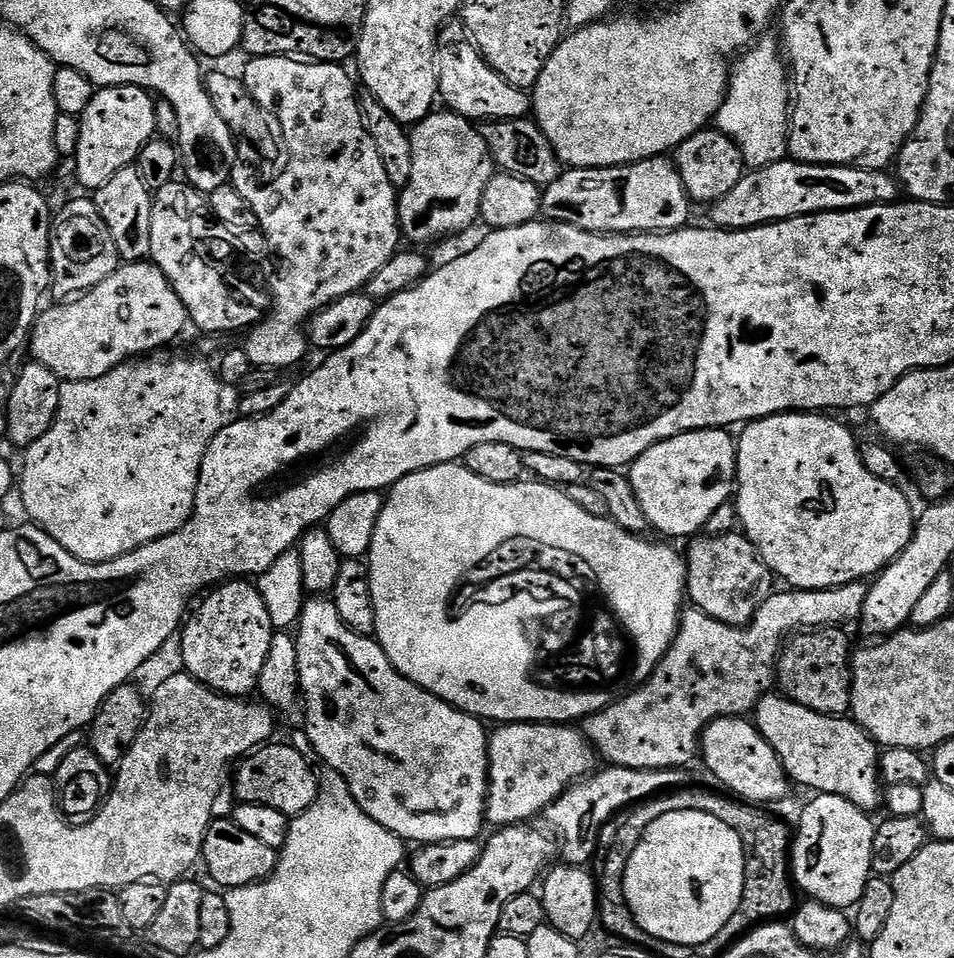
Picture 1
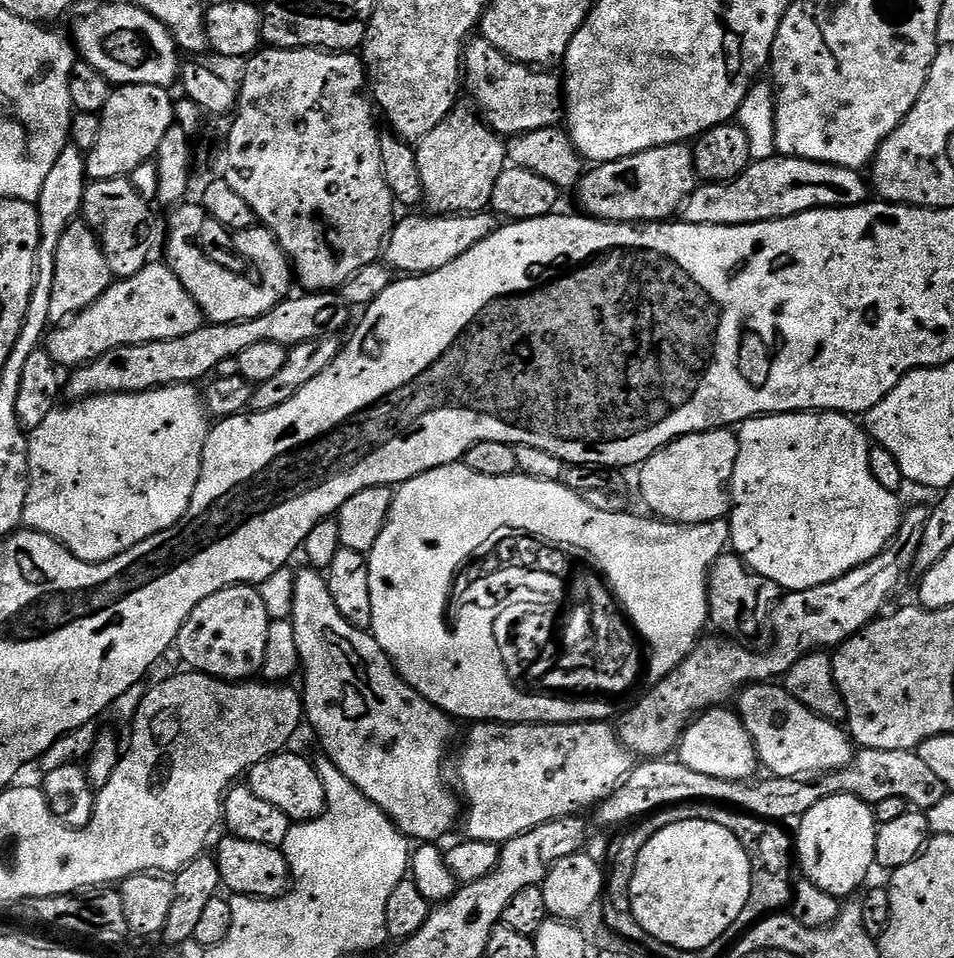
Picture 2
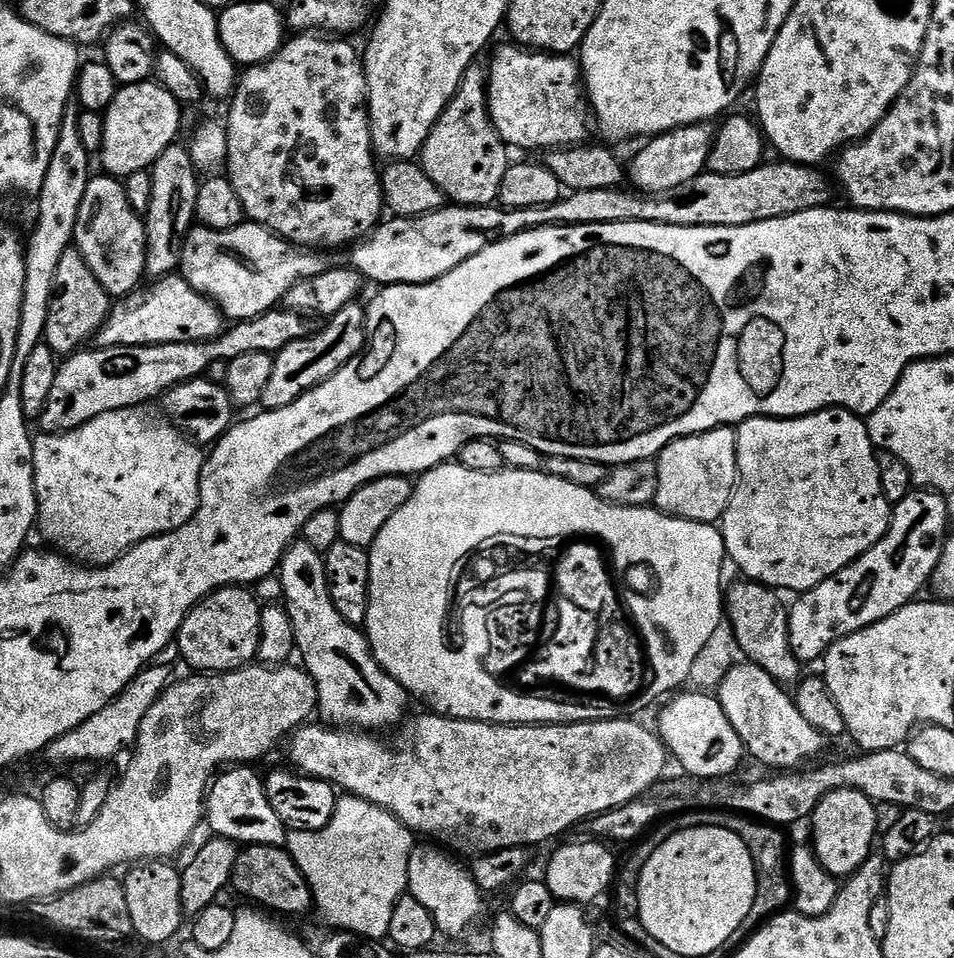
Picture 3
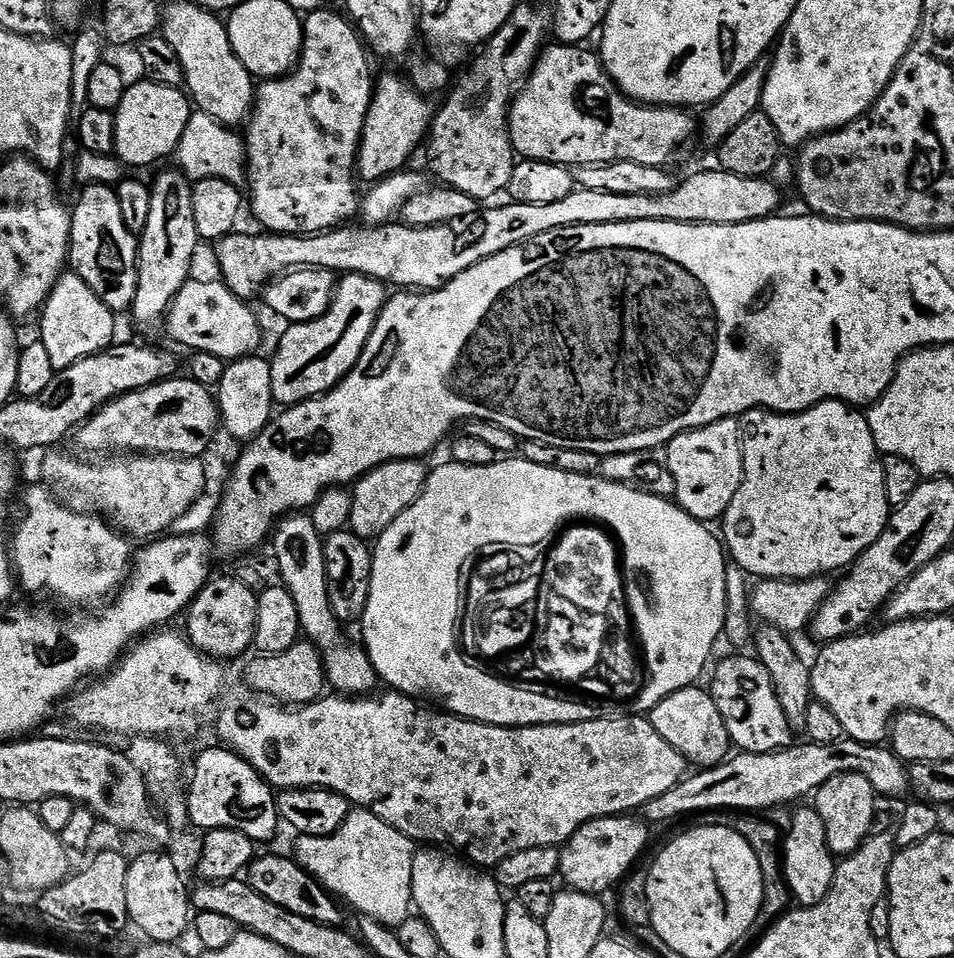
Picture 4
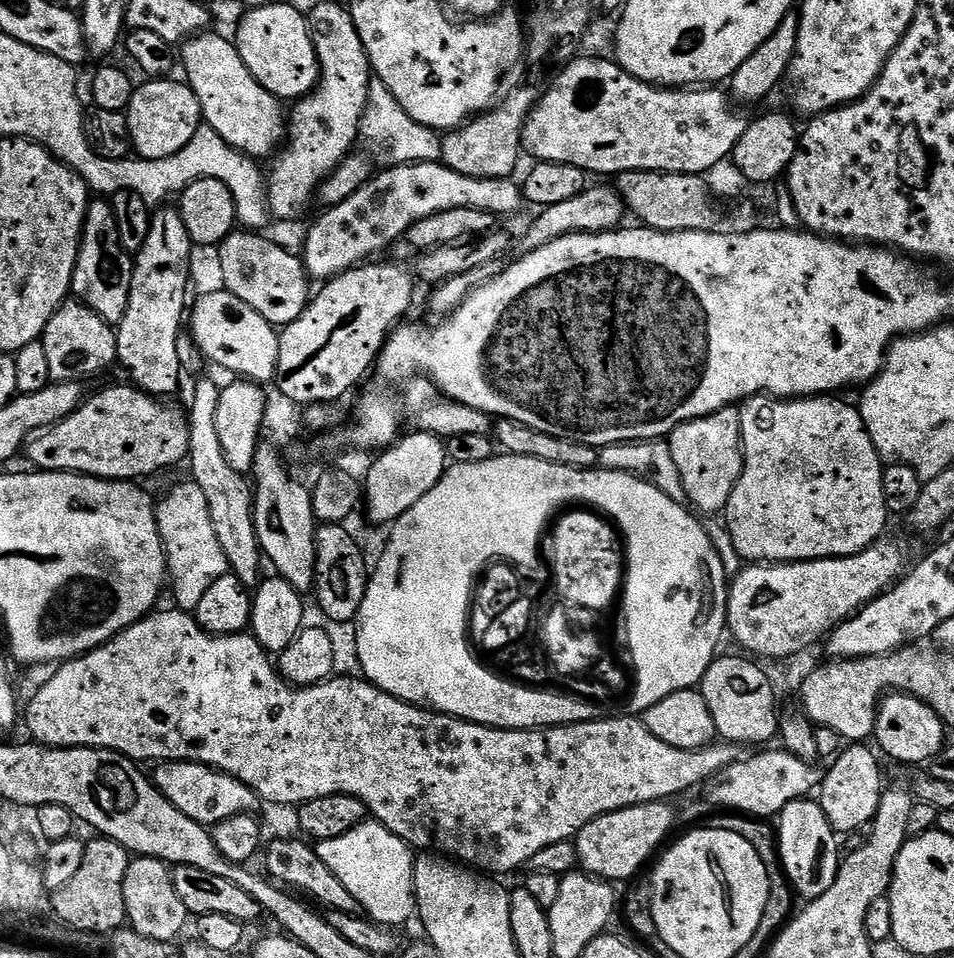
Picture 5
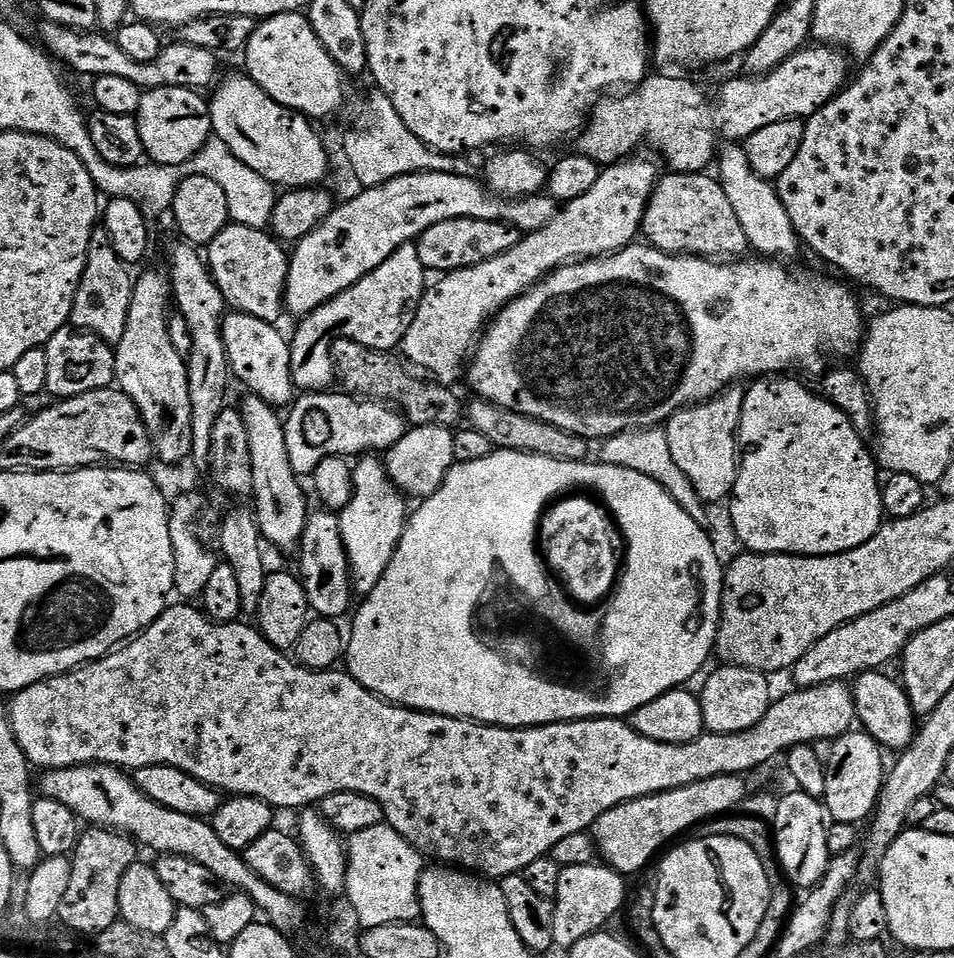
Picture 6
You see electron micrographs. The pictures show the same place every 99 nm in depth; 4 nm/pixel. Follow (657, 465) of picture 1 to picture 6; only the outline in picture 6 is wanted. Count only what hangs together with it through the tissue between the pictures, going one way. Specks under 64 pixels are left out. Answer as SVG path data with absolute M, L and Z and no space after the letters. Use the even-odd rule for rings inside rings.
M729 386L719 396L677 412L666 425L670 452L679 469L693 483L701 499L712 506L719 500L727 501L736 484L738 433L744 393L743 387Z

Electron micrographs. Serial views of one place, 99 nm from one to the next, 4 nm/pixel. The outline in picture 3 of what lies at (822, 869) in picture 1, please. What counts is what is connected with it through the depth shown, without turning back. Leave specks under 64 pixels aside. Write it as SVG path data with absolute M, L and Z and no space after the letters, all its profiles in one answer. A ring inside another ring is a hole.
M846 788L834 790L822 798L816 812L810 818L812 824L811 847L820 860L820 865L837 878L853 876L873 855L872 843L877 843L876 805L866 794Z

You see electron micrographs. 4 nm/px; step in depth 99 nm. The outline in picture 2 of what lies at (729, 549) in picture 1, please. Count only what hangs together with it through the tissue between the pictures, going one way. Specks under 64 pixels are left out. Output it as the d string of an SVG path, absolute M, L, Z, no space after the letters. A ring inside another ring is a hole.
M735 554L720 556L708 572L708 614L711 627L716 627L720 631L717 633L746 648L763 650L768 647L774 636L772 614L781 599L782 589L777 584L753 572Z

